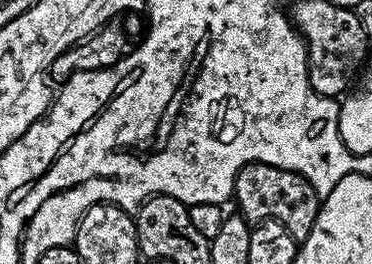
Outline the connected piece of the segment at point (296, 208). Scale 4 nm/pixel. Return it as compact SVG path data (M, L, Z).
M258 161L242 167L233 180L232 200L237 201L240 216L250 223L275 220L283 223L287 231L299 243L311 235L311 227L315 227L315 215L319 208L319 198L315 187L303 179L303 175L292 173L279 167L264 165Z

